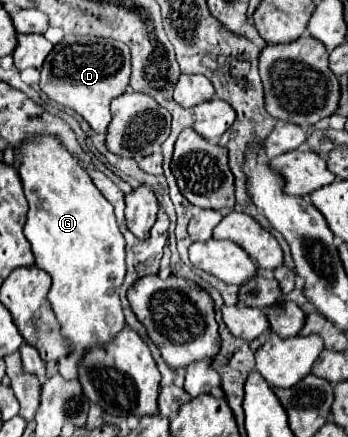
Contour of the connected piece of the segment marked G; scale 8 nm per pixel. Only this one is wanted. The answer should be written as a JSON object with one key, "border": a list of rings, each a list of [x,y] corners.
{"border":[[[33,134],[27,136],[17,148],[17,172],[21,176],[25,196],[29,202],[25,238],[31,242],[35,266],[53,276],[49,290],[49,302],[53,304],[55,316],[61,324],[63,336],[71,340],[71,352],[83,356],[87,348],[95,344],[111,342],[111,338],[125,326],[125,318],[119,302],[119,286],[125,276],[125,238],[115,222],[113,206],[103,198],[103,194],[91,182],[87,170],[81,162],[61,144],[53,134]]]}

